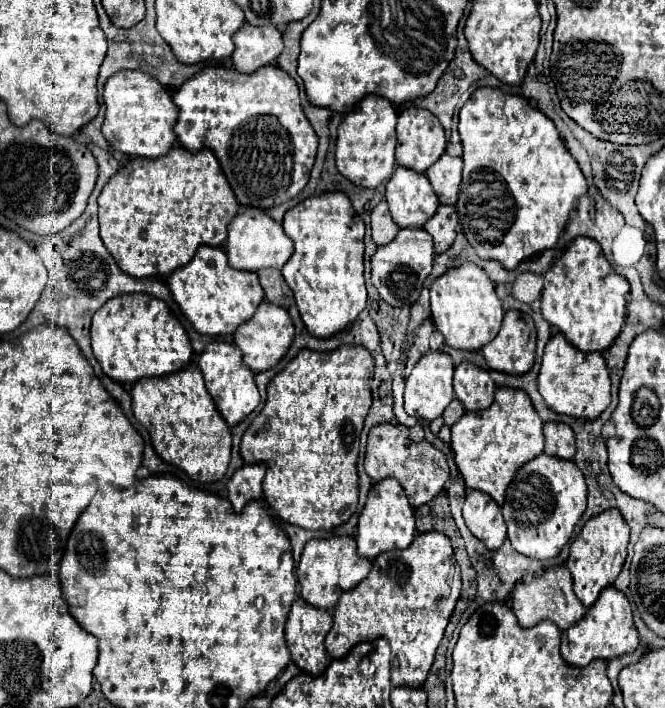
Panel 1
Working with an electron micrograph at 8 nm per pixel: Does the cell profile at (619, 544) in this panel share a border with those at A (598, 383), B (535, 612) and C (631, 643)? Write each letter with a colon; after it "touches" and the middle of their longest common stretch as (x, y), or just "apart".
A: apart
B: touches (573, 587)
C: touches (599, 595)

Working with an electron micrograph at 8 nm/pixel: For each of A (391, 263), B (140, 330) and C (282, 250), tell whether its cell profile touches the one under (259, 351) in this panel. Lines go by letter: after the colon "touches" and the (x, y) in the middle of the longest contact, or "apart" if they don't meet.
A: apart
B: apart
C: apart

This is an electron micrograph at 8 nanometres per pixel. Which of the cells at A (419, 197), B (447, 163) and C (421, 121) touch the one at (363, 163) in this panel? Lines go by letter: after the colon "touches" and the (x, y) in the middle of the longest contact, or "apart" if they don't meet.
A: touches (390, 176)
B: apart
C: touches (396, 139)

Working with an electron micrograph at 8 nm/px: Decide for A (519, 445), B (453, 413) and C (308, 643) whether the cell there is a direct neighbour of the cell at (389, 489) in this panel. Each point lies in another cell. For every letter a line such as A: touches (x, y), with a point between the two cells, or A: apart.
A: apart
B: apart
C: apart

